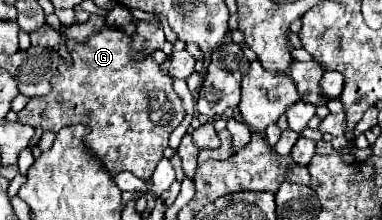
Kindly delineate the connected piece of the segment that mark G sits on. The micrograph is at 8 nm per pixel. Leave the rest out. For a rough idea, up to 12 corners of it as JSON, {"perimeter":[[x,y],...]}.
{"perimeter":[[109,26],[17,122],[85,124],[111,174],[149,180],[185,118],[173,80]]}

